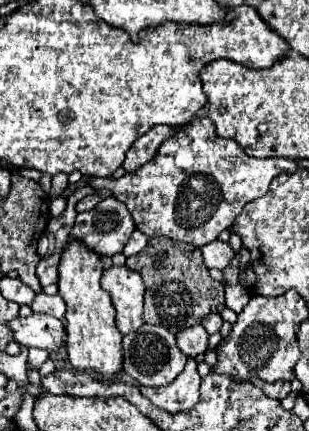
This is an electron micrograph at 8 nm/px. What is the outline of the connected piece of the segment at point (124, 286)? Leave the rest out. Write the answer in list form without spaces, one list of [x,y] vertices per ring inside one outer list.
[[[108,267],[102,275],[102,289],[110,293],[116,309],[116,325],[122,335],[144,325],[144,283],[142,277],[126,267]]]

